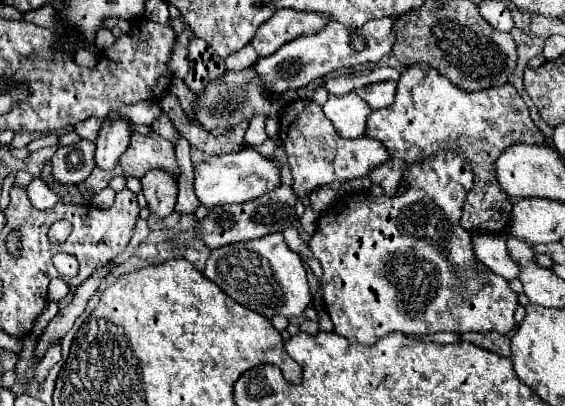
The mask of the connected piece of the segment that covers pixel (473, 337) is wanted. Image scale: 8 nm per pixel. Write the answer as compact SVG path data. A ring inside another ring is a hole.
M475 332L475 334L463 334L461 340L467 340L475 346L481 346L481 348L487 348L489 352L509 356L509 338L507 336L501 336L501 334L495 334L495 332L487 332L487 334Z

